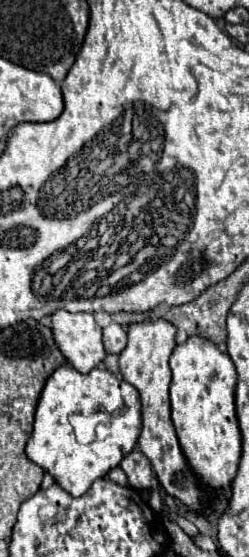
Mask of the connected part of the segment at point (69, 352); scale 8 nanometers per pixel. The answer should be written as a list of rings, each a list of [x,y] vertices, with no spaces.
[[[57,310],[49,318],[53,340],[67,358],[69,366],[87,374],[103,362],[105,348],[101,342],[101,326],[93,320],[93,314]]]

